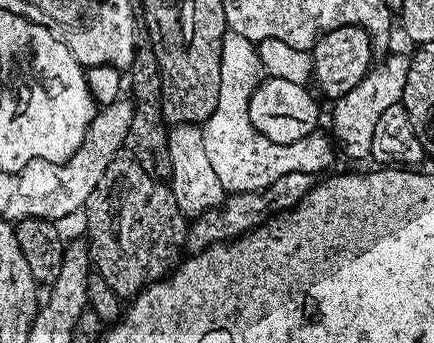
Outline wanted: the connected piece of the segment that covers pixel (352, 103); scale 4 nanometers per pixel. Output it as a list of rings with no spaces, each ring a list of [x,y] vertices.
[[[395,53],[384,56],[374,64],[368,73],[351,91],[336,98],[331,111],[331,129],[339,141],[342,153],[349,159],[368,160],[372,153],[373,134],[376,124],[387,108],[400,103],[403,89],[407,83],[407,72],[410,70],[411,59],[408,54]]]

